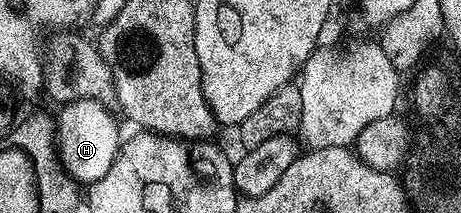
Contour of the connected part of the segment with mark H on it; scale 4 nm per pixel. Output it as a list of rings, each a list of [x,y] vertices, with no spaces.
[[[79,99],[60,106],[61,114],[56,114],[57,143],[61,166],[66,169],[70,177],[78,183],[88,183],[103,179],[107,171],[111,171],[111,163],[115,155],[121,150],[123,134],[112,117],[110,106],[95,99]]]

